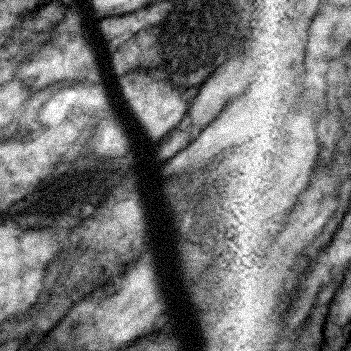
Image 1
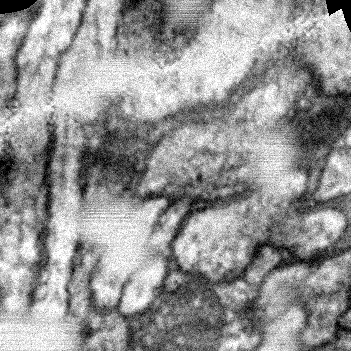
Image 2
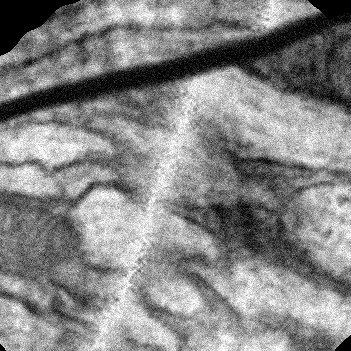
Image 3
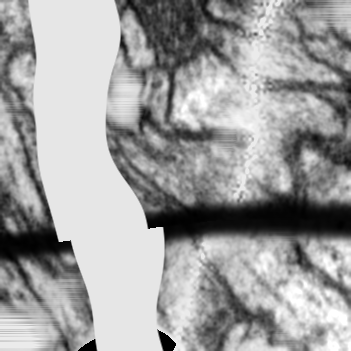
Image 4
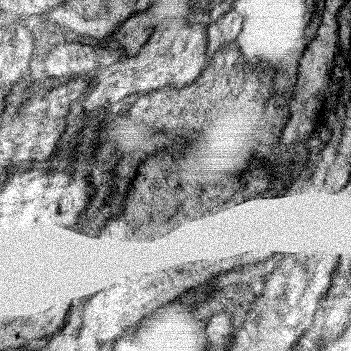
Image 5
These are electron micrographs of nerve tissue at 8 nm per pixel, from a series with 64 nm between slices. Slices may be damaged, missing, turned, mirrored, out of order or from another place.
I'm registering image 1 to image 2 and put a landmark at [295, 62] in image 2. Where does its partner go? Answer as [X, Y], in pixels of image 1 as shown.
[96, 251]

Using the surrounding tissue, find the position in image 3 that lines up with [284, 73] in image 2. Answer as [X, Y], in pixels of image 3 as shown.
[305, 193]

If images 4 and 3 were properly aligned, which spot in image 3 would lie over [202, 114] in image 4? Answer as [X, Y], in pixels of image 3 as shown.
[116, 210]

